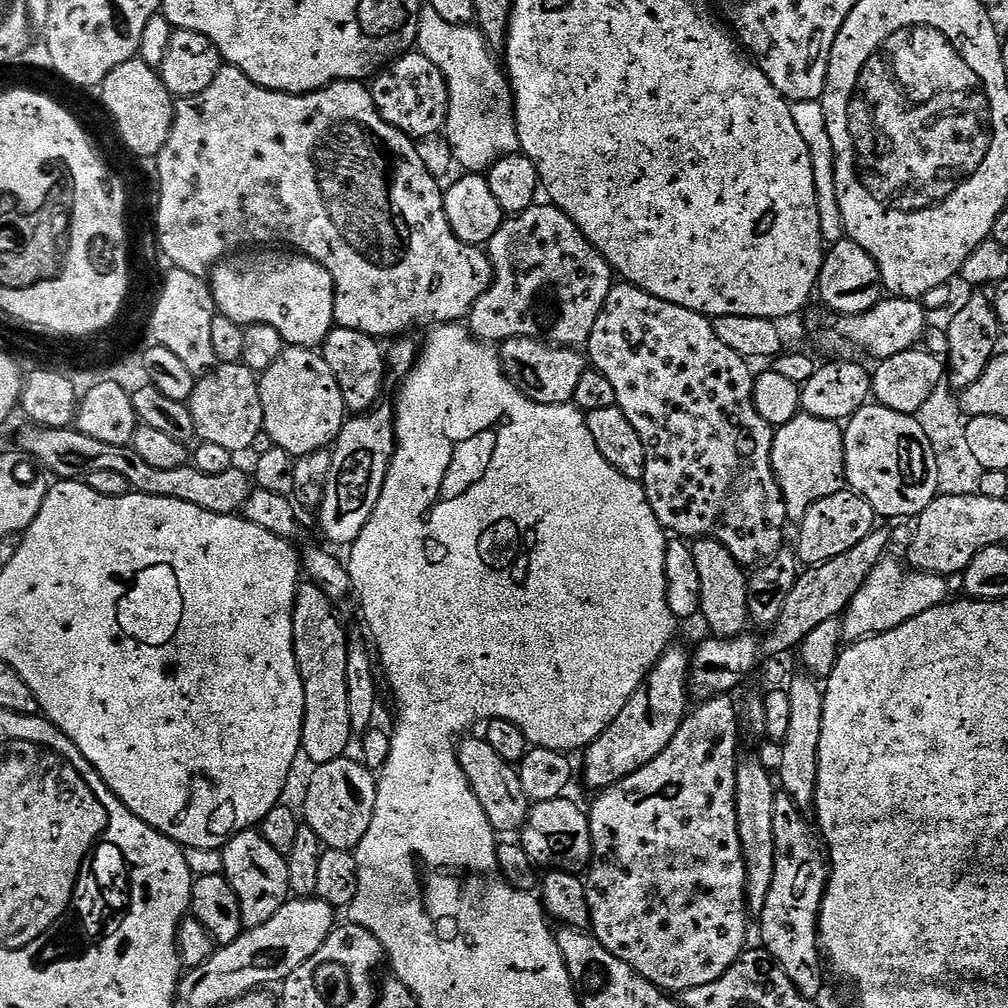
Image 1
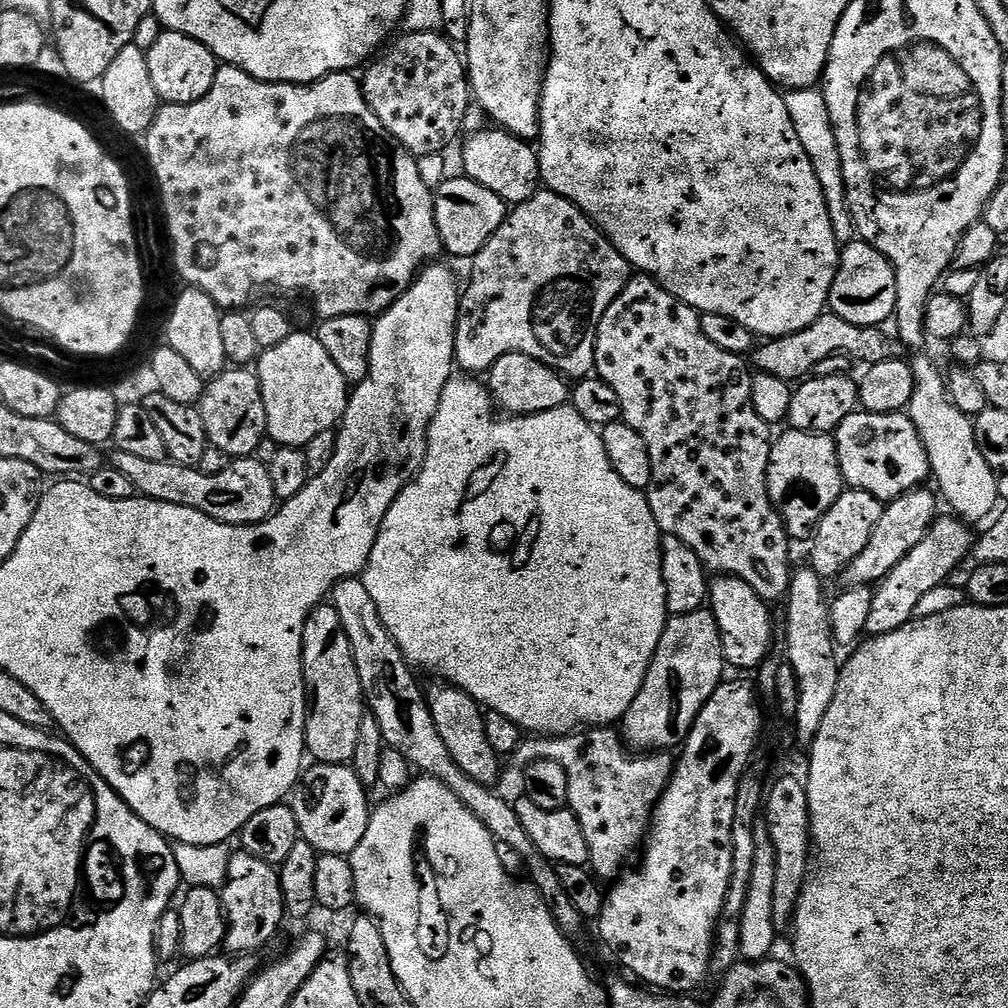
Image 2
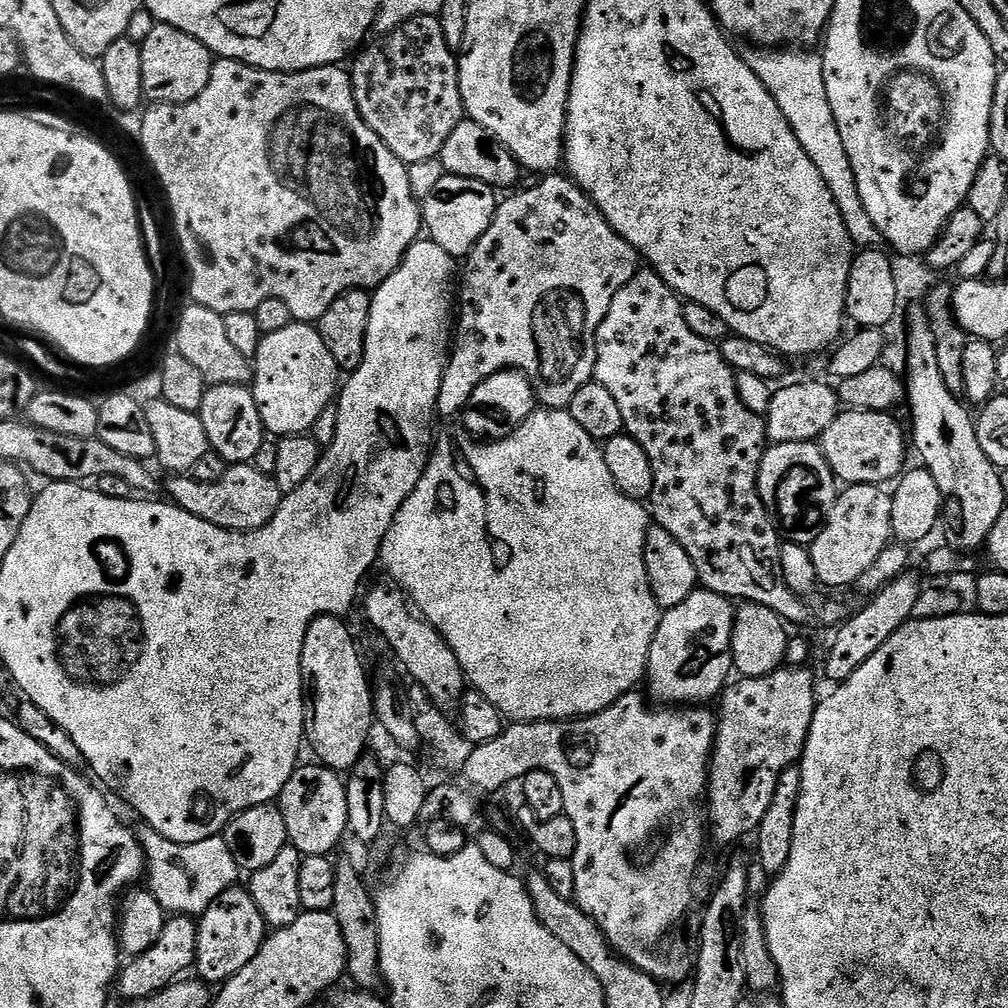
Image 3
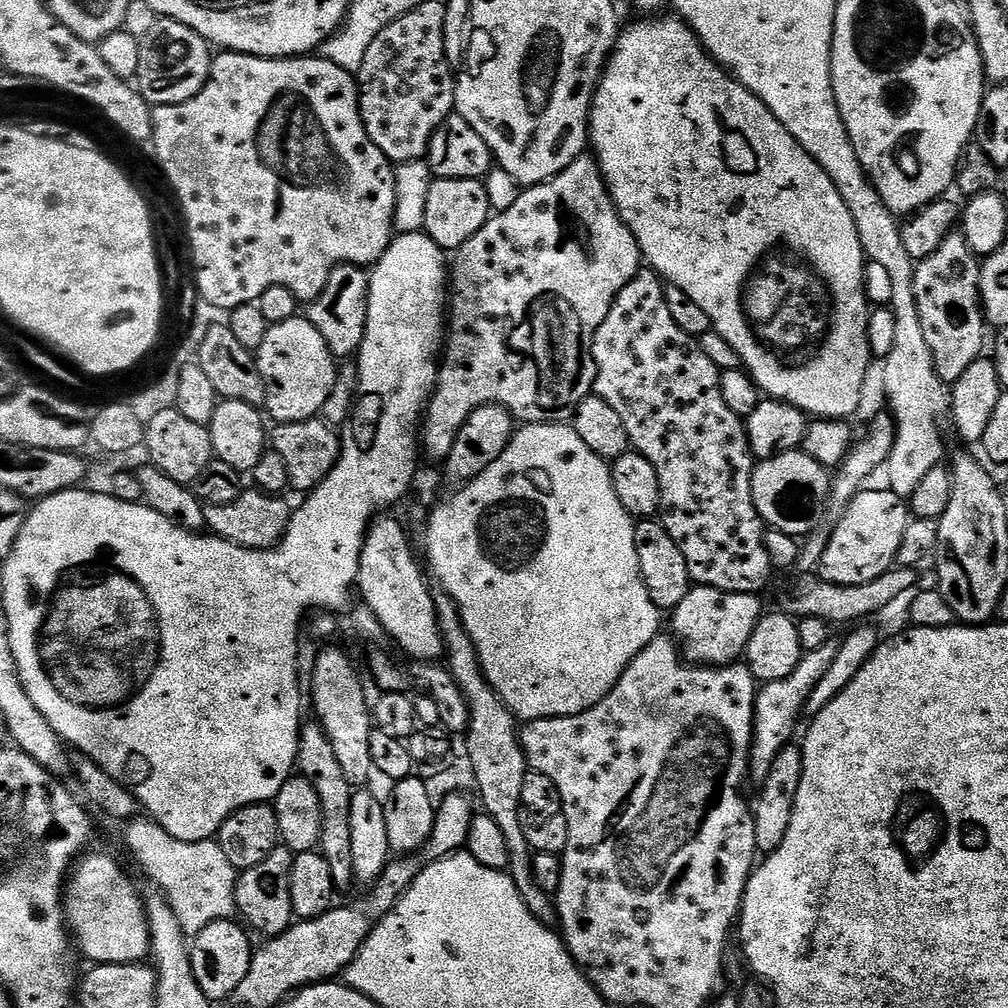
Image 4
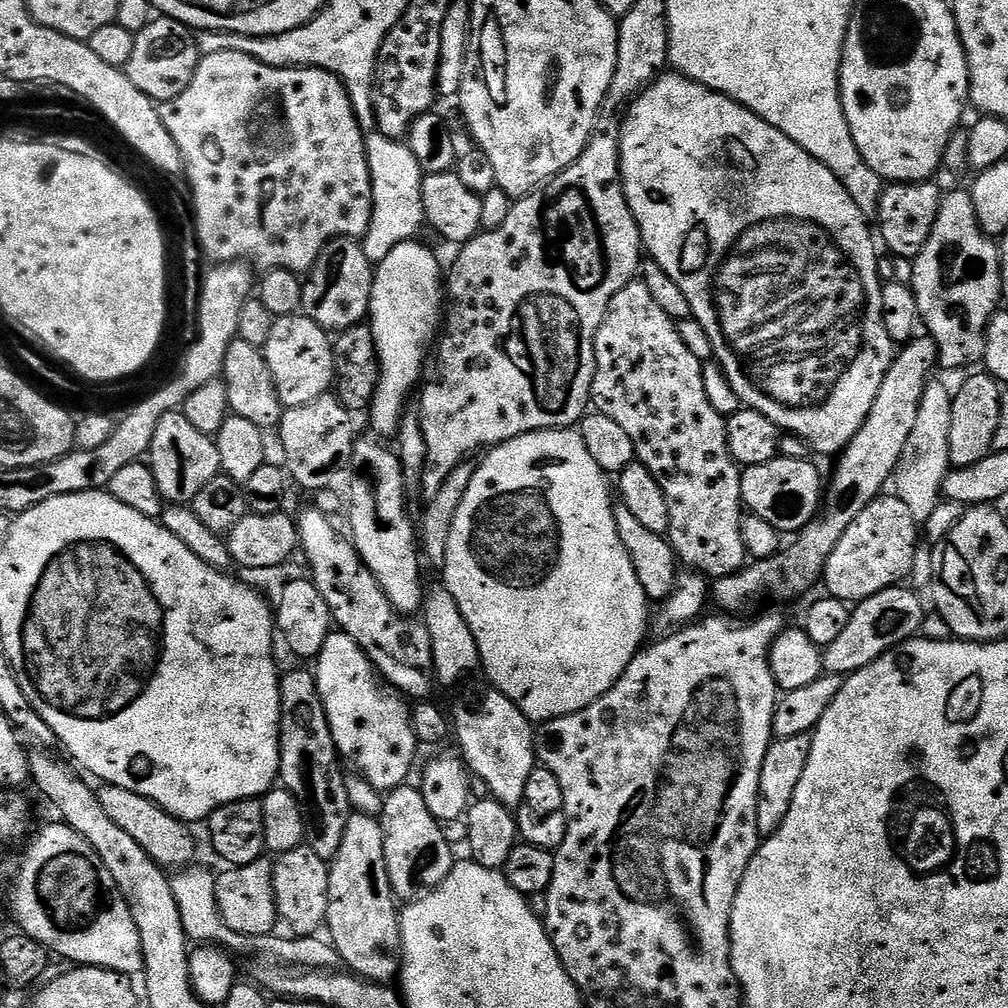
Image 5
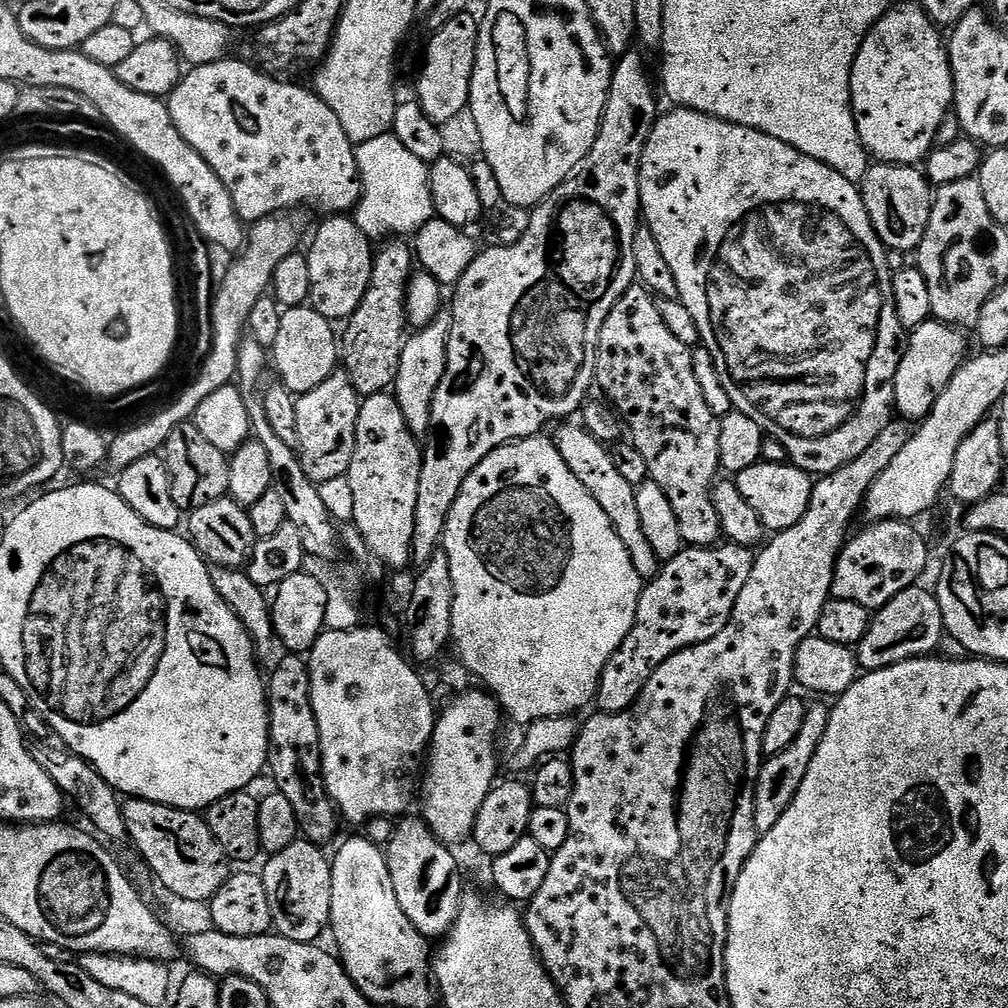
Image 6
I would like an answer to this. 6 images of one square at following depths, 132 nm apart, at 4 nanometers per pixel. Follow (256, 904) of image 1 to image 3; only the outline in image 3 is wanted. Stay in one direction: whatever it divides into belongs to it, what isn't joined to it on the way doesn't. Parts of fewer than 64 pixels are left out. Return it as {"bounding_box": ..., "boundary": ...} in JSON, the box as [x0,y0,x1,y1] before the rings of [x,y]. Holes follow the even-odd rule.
{"bounding_box":[195,887,265,986],"boundary":[[[247,887],[228,888],[199,917],[195,975],[209,986],[223,984],[231,976],[238,974],[238,970],[242,970],[242,966],[246,966],[246,962],[250,962],[254,954],[258,954],[265,939],[264,919]]]}

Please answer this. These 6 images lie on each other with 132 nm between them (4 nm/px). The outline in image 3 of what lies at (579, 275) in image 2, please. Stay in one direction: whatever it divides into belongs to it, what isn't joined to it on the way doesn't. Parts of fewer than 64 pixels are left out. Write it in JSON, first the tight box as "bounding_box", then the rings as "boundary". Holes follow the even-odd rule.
{"bounding_box":[436,174,638,417],"boundary":[[[548,174],[541,180],[544,180],[541,184],[536,184],[525,192],[517,191],[512,194],[517,194],[517,196],[510,197],[505,204],[503,201],[497,207],[490,230],[482,234],[480,241],[474,245],[466,257],[468,265],[464,268],[464,277],[461,280],[459,277],[458,280],[458,319],[454,324],[454,343],[450,348],[448,365],[444,368],[442,386],[436,399],[436,411],[441,417],[452,416],[455,412],[456,415],[463,413],[470,394],[474,394],[476,387],[495,372],[505,370],[523,372],[536,392],[537,401],[548,410],[567,409],[574,394],[578,394],[578,390],[582,390],[582,386],[586,386],[593,379],[596,371],[596,331],[614,302],[614,294],[618,294],[618,290],[622,290],[622,286],[626,286],[626,282],[630,282],[630,278],[634,278],[634,274],[638,271],[638,264],[636,264],[638,254],[632,249],[630,242],[623,240],[608,225],[604,215],[596,209],[596,203],[567,175]]]}

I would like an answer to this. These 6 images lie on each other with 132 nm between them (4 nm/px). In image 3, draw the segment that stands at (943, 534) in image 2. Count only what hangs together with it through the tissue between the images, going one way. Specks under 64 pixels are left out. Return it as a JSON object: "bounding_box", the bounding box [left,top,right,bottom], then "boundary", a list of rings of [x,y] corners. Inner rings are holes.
{"bounding_box":[824,574,922,682],"boundary":[[[905,574],[893,580],[891,584],[881,588],[879,592],[871,597],[872,600],[857,616],[852,616],[836,632],[832,645],[828,648],[828,657],[824,660],[824,672],[832,679],[832,682],[843,682],[879,650],[885,642],[891,638],[902,627],[908,623],[912,612],[917,611],[922,600],[922,584],[912,577],[912,574]],[[912,612],[912,613],[911,613]]]}

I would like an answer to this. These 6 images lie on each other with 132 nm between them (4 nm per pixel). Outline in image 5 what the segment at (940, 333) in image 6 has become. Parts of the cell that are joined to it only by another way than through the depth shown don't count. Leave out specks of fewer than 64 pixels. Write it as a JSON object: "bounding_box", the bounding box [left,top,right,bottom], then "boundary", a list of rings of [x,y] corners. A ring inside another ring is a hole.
{"bounding_box":[710,334,938,614],"boundary":[[[927,334],[917,335],[915,338],[909,340],[906,344],[903,345],[893,355],[892,357],[892,365],[890,366],[890,370],[886,370],[886,378],[882,378],[882,387],[878,390],[878,398],[874,398],[874,406],[870,406],[870,414],[866,418],[866,422],[862,426],[862,430],[858,430],[858,434],[854,434],[854,438],[848,443],[848,447],[844,449],[842,455],[839,457],[840,465],[836,468],[836,473],[832,476],[832,501],[827,501],[826,507],[817,515],[816,519],[809,522],[805,528],[800,529],[798,535],[795,537],[796,544],[792,544],[783,549],[779,554],[770,557],[768,560],[757,560],[755,562],[749,563],[747,567],[739,572],[734,572],[730,576],[721,576],[719,579],[715,581],[711,585],[710,588],[710,600],[713,605],[717,604],[720,609],[728,614],[740,614],[736,612],[740,612],[744,607],[747,606],[751,600],[760,600],[763,598],[767,592],[772,592],[772,596],[776,600],[784,600],[787,596],[800,596],[803,592],[808,592],[812,587],[815,586],[816,583],[821,583],[822,577],[825,575],[828,559],[830,558],[830,554],[834,554],[834,546],[838,546],[838,538],[842,538],[842,534],[846,534],[846,526],[850,526],[850,522],[854,522],[854,518],[858,518],[858,514],[862,514],[862,510],[866,510],[866,506],[870,506],[870,502],[874,502],[877,496],[881,495],[885,491],[884,483],[891,481],[893,479],[895,470],[897,466],[900,465],[900,456],[906,450],[906,442],[910,438],[911,432],[914,431],[914,422],[918,422],[918,406],[922,402],[922,394],[924,393],[924,387],[928,385],[928,381],[930,377],[933,375],[932,367],[935,369],[938,364],[938,357],[936,354],[936,341],[932,339],[931,336]]]}

